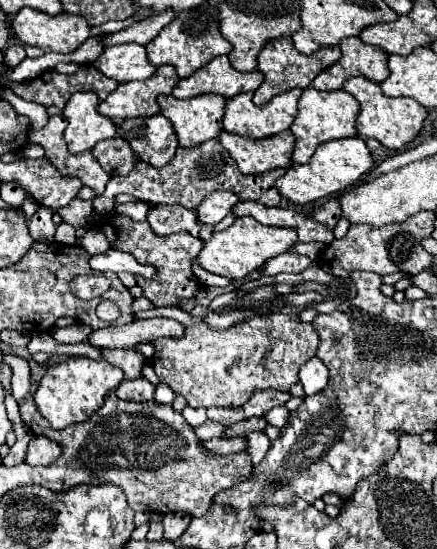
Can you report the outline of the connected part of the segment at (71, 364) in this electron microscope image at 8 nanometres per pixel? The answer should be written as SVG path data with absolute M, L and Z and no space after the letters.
M69 357L55 369L47 371L47 375L39 381L39 389L35 391L33 399L39 413L51 423L53 429L65 429L67 425L87 421L89 415L103 405L103 397L109 391L115 391L121 381L123 371L103 359L93 361L87 357Z

